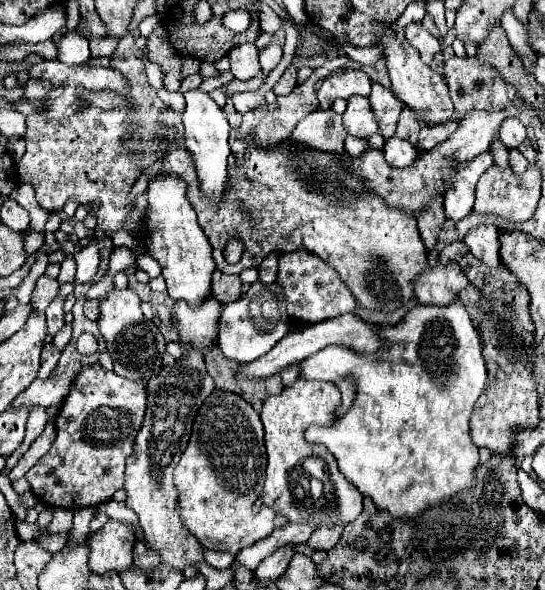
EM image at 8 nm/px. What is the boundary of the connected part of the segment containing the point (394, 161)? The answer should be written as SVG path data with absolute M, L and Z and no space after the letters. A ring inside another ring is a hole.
M392 137L384 145L384 155L386 155L386 161L390 165L406 167L418 157L418 149L414 145L410 145L410 141L406 141L402 137Z

